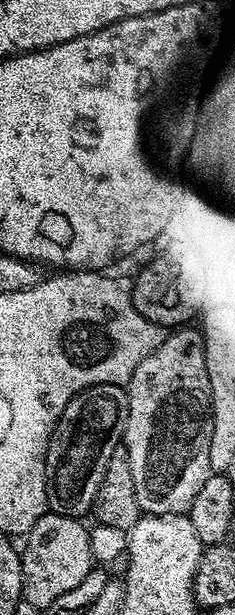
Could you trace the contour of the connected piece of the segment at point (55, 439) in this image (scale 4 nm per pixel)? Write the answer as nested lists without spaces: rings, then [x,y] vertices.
[[[103,388],[86,389],[70,399],[60,409],[60,418],[48,440],[48,450],[44,456],[46,471],[46,499],[49,510],[58,515],[66,515],[77,519],[91,514],[92,500],[98,491],[98,483],[102,483],[102,475],[106,472],[106,463],[110,463],[110,455],[122,441],[122,405],[111,397],[111,392]]]

